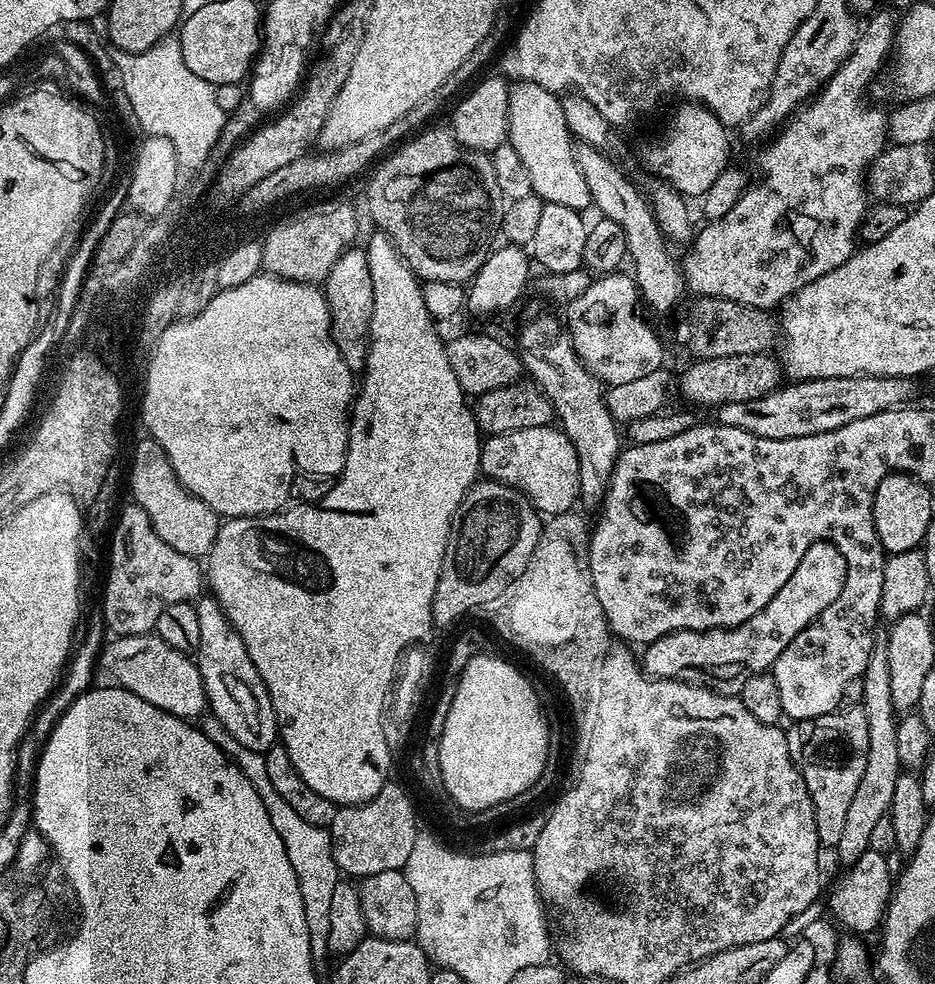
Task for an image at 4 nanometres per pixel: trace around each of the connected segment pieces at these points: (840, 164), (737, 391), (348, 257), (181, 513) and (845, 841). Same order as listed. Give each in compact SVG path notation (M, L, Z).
M876 10L867 17L868 25L863 25L862 31L857 35L856 42L852 46L851 54L842 62L842 66L838 66L838 70L824 84L824 87L808 101L807 104L800 105L787 120L784 121L782 127L767 141L768 144L760 152L760 181L753 183L748 191L738 198L738 202L734 202L734 210L730 210L730 214L726 214L722 218L705 223L704 229L695 233L694 239L691 241L688 253L682 259L682 271L684 274L684 283L689 293L696 296L721 296L727 300L733 300L739 304L746 306L754 306L765 310L775 309L784 303L785 300L798 290L802 290L802 286L806 286L810 282L814 282L814 278L822 278L822 274L826 274L830 270L834 270L838 266L842 266L842 262L846 262L852 253L858 248L858 233L860 231L860 223L864 220L864 213L870 207L870 197L866 187L866 173L868 165L874 163L878 158L878 154L883 152L888 140L888 118L885 109L875 108L874 105L868 104L868 87L881 75L882 69L885 67L886 61L891 57L892 45L896 43L896 25L897 17L891 16L888 12L880 12Z
M762 352L730 354L730 358L696 358L691 362L693 364L678 376L678 392L692 404L719 406L726 402L746 402L750 398L762 398L781 387L786 376L779 359Z
M353 246L340 255L324 279L322 291L332 316L334 346L338 346L338 354L350 371L363 373L370 354L370 318L374 314L374 286L370 286L370 266L363 247Z
M143 438L136 444L132 452L132 469L127 469L126 484L132 487L131 499L142 510L146 510L146 518L154 526L158 538L166 542L166 546L178 550L178 554L207 557L214 546L214 538L218 538L222 520L216 515L214 509L206 506L202 498L198 498L193 492L187 492L182 482L174 474L162 446L151 438Z
M877 642L872 647L870 662L862 676L863 703L866 714L866 730L870 730L870 750L866 754L866 771L862 774L862 782L858 782L858 790L850 801L846 813L846 823L842 830L842 839L837 842L834 855L844 863L851 866L862 858L873 847L872 839L880 828L880 823L885 823L886 817L892 811L894 802L894 786L902 771L898 758L898 730L896 722L898 711L891 698L890 690L890 665L887 658L887 646L884 642Z

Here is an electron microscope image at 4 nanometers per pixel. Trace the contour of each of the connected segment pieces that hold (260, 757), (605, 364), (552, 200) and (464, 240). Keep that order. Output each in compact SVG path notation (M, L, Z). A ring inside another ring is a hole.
M211 714L202 720L204 732L250 778L250 786L258 790L266 810L270 814L270 822L274 822L274 830L278 830L278 838L282 838L282 846L286 846L286 858L290 858L290 866L294 866L294 874L298 874L298 890L302 890L302 910L306 910L306 930L310 930L310 946L313 961L320 962L323 956L329 955L328 939L330 938L330 897L334 895L334 886L341 883L342 873L334 862L332 834L329 829L313 826L298 815L289 804L282 799L282 794L274 790L270 783L270 774L266 774L266 762L263 752L246 750Z
M617 270L606 276L596 276L578 298L569 300L566 305L566 324L572 333L578 358L608 386L654 374L654 370L666 364L663 342L636 313L642 308L640 290L635 279L625 272Z
M529 80L513 83L508 94L507 143L518 150L526 170L530 170L533 193L544 203L584 210L592 204L592 195L582 170L578 168L574 137L568 129L560 102L561 97L557 93L547 92L541 84Z
M451 127L427 128L405 139L393 156L385 155L375 165L376 173L368 184L368 212L376 223L375 227L394 242L398 254L421 281L467 285L482 262L486 262L493 247L492 231L495 233L499 229L506 201L502 190L498 190L498 178L494 175L489 153L475 152L473 148L460 144Z

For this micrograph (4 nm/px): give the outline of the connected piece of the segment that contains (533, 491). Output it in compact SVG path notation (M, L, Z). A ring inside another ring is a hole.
M543 424L542 426L530 426L522 430L488 436L480 446L480 471L489 480L497 480L512 488L517 488L527 496L536 511L545 517L570 512L577 507L580 495L578 454L574 450L571 438L559 427Z

